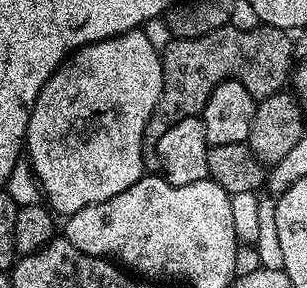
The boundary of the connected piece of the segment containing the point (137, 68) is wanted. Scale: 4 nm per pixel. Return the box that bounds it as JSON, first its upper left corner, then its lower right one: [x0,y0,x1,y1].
[25,30,163,217]

